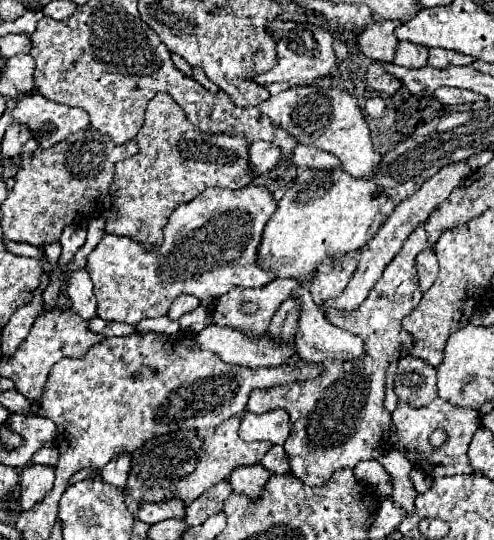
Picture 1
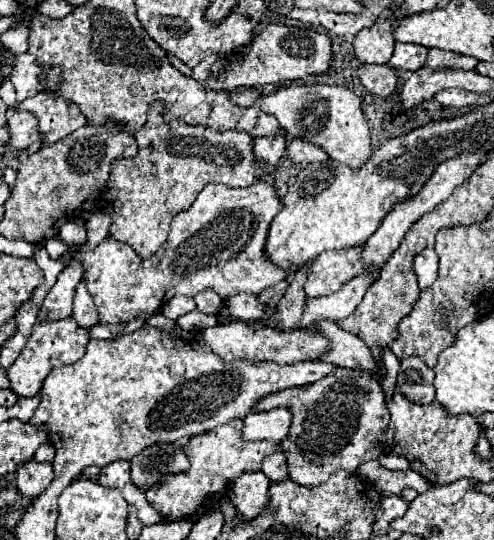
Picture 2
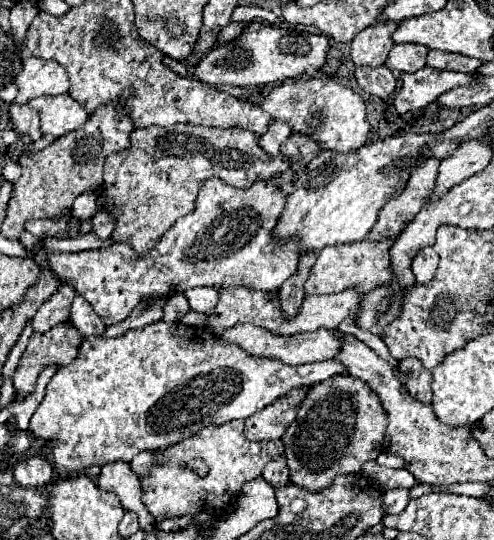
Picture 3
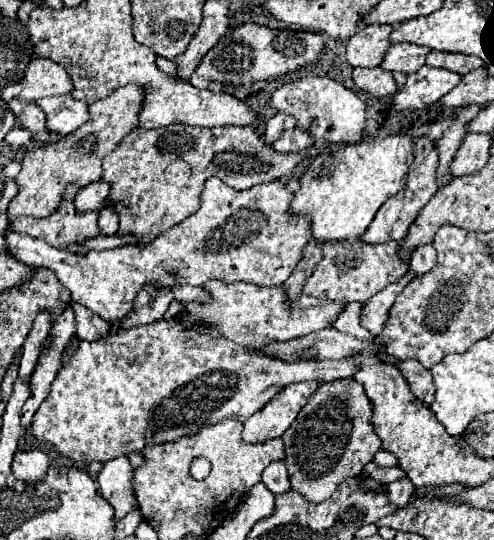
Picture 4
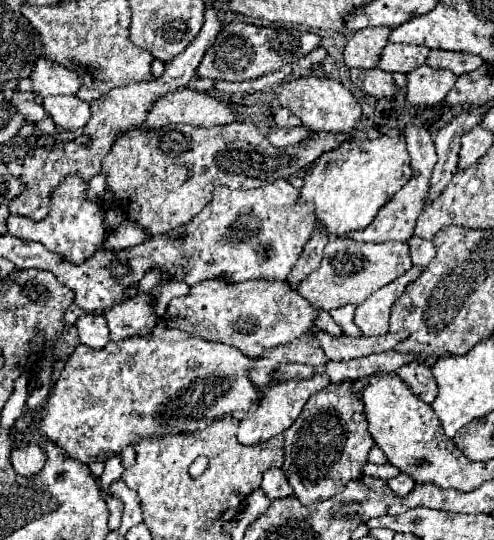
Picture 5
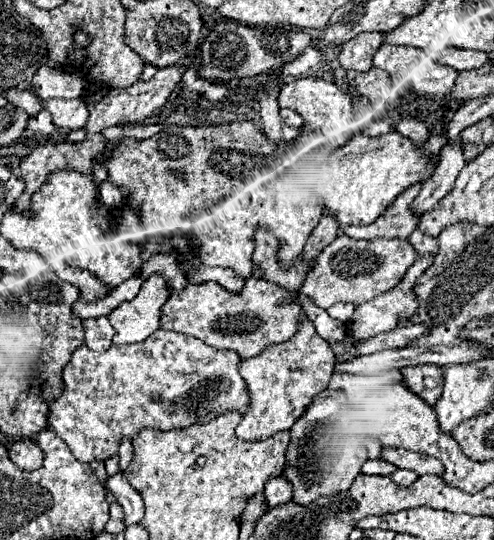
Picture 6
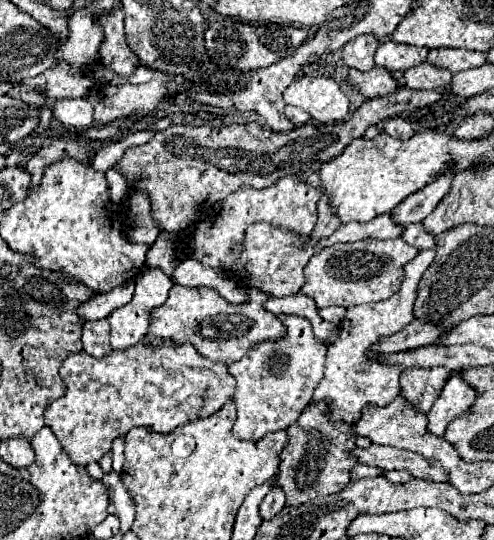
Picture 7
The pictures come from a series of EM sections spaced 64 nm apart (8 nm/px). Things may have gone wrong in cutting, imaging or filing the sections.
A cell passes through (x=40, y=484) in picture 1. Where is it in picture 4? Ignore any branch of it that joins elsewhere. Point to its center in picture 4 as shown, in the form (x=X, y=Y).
(x=31, y=465)

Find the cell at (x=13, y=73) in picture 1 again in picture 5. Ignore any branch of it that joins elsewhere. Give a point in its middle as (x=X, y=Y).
(x=48, y=80)

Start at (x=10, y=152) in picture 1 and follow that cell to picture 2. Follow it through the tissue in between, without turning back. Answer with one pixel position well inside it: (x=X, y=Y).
(x=24, y=126)

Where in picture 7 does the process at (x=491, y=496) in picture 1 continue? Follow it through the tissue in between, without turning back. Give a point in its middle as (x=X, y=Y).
(x=442, y=539)

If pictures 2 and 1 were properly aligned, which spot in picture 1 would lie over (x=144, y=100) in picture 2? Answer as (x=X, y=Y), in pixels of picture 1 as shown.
(x=144, y=100)

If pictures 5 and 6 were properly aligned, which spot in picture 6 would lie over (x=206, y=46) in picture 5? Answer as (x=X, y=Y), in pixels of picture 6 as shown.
(x=203, y=48)

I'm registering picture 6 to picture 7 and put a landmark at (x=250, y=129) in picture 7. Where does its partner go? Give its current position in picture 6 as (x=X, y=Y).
(x=247, y=131)

